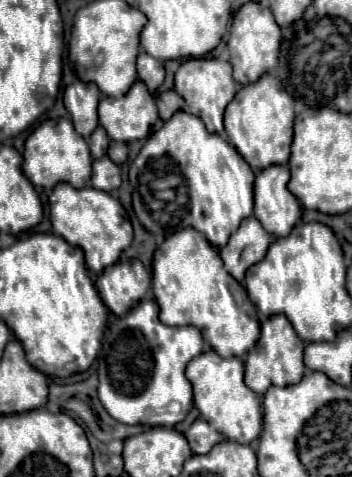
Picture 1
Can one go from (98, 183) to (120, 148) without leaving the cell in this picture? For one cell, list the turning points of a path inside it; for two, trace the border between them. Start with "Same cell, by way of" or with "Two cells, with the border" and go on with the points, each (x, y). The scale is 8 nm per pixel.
Two cells, with the border (107, 154), (111, 158), (111, 161), (114, 161), (118, 166), (122, 167)

